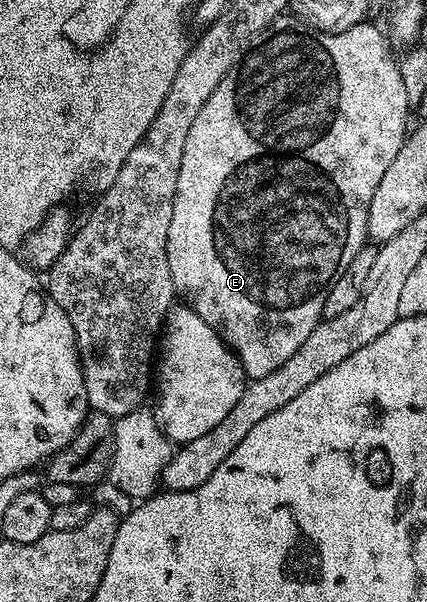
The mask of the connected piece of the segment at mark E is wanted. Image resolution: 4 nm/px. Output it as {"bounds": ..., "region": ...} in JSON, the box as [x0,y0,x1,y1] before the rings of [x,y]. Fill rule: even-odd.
{"bounds":[167,17,411,380],"region":[[[298,17],[287,18],[274,19],[264,29],[239,65],[227,74],[217,89],[213,89],[213,97],[201,105],[201,113],[197,113],[189,128],[189,137],[185,137],[185,153],[181,153],[181,173],[177,173],[177,193],[173,197],[173,217],[169,221],[167,238],[169,273],[173,277],[176,296],[219,333],[238,357],[248,380],[265,377],[273,373],[273,369],[285,365],[285,361],[305,345],[305,337],[309,337],[323,319],[329,289],[337,285],[345,269],[349,269],[349,261],[353,261],[368,242],[369,201],[373,201],[373,192],[381,177],[385,177],[389,161],[397,157],[409,134],[407,114],[411,107],[405,97],[399,64],[395,57],[391,57],[393,49],[384,32],[382,35],[371,21],[358,23],[341,33],[329,33],[315,30]]]}

